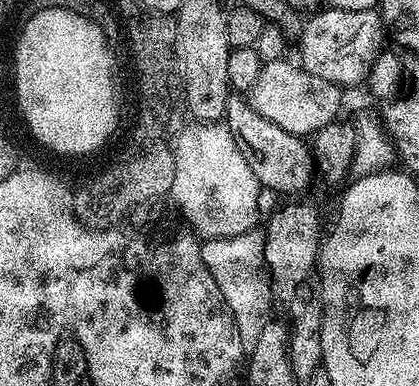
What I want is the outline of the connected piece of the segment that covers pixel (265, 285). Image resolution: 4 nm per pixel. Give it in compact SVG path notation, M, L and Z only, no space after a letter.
M255 230L236 234L232 238L202 240L202 264L204 271L220 286L224 302L234 319L236 330L240 330L240 342L243 353L255 349L264 326L272 319L270 307L275 307L274 289L270 286L270 273L264 258L266 246L265 231Z

